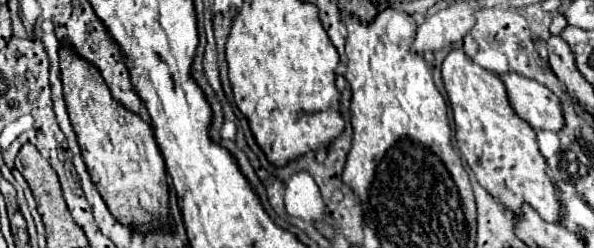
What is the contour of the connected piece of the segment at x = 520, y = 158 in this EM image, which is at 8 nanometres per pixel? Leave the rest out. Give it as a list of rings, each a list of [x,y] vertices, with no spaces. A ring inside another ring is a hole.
[[[451,50],[443,60],[443,82],[453,108],[457,146],[479,184],[513,212],[519,212],[519,206],[527,202],[543,220],[559,222],[561,204],[545,174],[547,164],[539,154],[535,132],[513,112],[503,82],[493,72],[473,64],[463,50]]]

